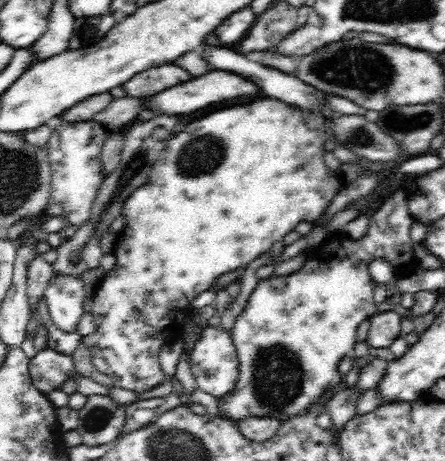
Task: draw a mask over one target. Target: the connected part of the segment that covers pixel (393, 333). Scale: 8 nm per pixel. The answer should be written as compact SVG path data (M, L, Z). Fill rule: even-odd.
M394 311L375 313L368 321L369 328L364 342L371 348L388 348L400 336L401 315Z

